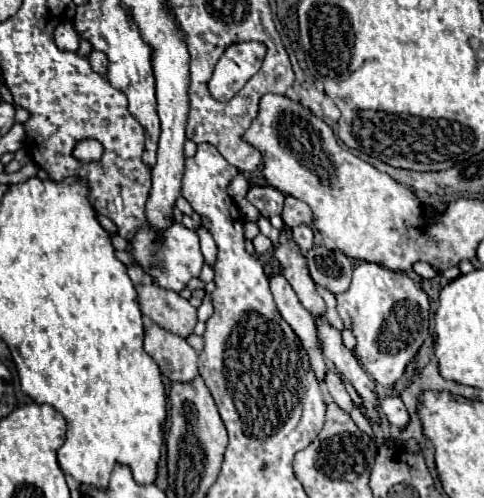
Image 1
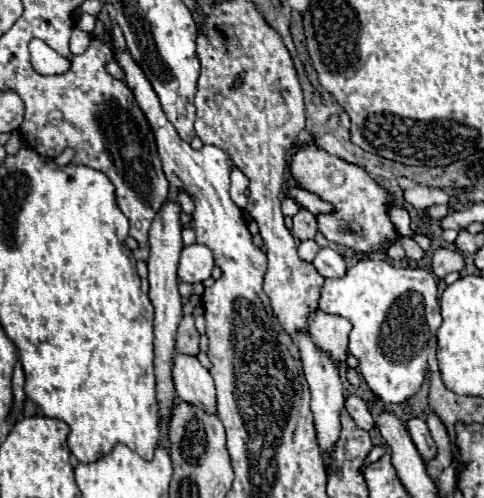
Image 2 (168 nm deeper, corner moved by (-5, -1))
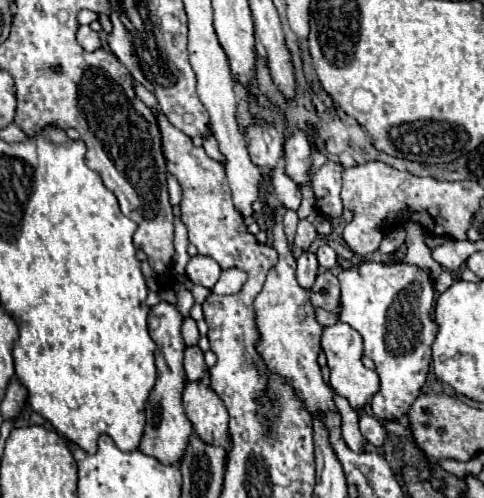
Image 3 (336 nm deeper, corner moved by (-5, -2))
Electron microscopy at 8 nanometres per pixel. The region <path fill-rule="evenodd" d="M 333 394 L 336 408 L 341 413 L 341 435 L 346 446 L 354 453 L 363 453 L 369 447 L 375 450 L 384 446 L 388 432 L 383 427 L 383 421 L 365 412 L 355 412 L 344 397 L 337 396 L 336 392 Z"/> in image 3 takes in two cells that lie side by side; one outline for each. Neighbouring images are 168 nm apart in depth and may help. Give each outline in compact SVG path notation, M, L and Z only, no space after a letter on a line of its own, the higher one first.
M333 392L333 394L336 408L341 413L341 435L344 438L344 442L346 442L346 446L352 449L354 453L363 453L369 447L364 435L362 435L359 429L360 413L351 409L350 404L347 400L344 400L344 397L337 396L336 392Z
M361 412L359 414L359 429L364 435L368 447L375 450L375 448L384 446L388 432L383 427L383 421L378 421L374 416Z

